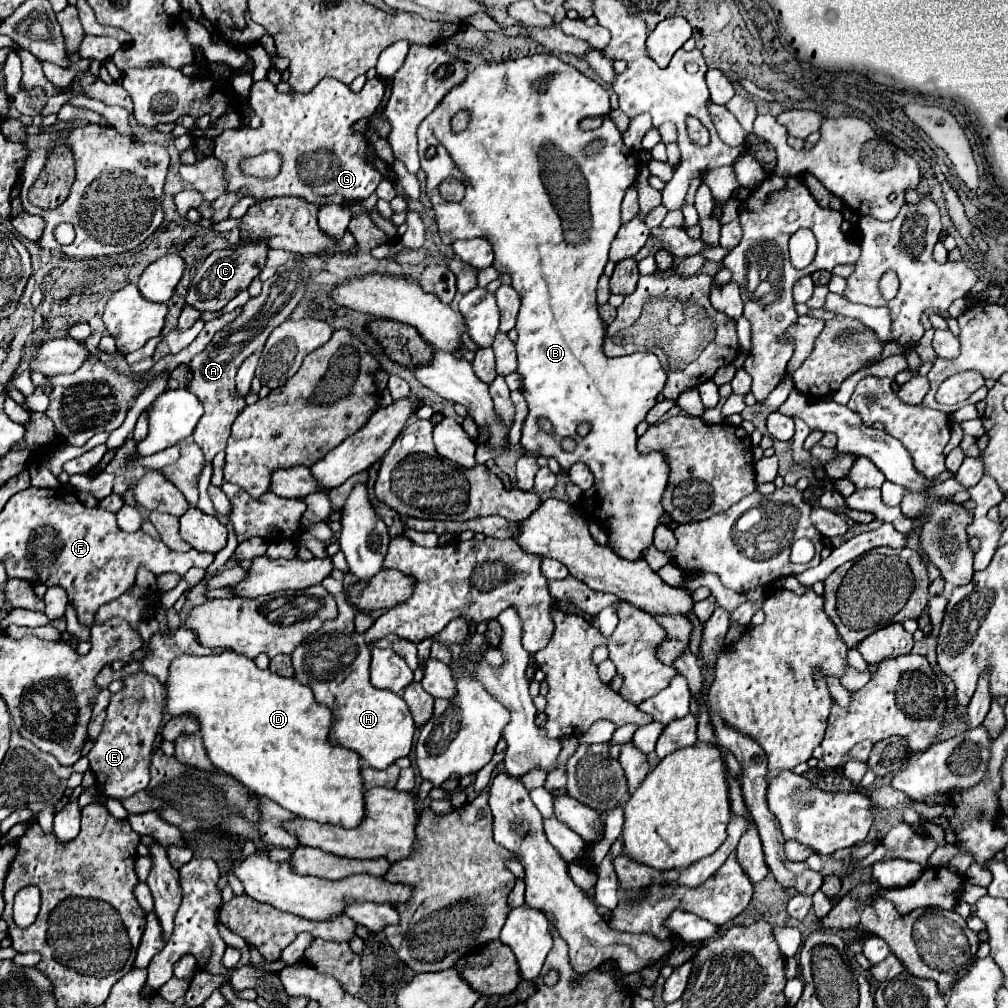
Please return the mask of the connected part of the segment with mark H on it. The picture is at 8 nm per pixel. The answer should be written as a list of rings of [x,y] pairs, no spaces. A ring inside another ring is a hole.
[[[345,594],[335,596],[339,602],[339,616],[325,622],[317,634],[311,634],[301,646],[291,654],[295,678],[301,684],[307,684],[315,700],[329,706],[335,714],[335,726],[329,734],[331,744],[345,746],[357,752],[369,766],[385,770],[395,760],[409,756],[415,736],[415,722],[405,704],[405,700],[391,690],[377,690],[369,682],[369,662],[371,648],[365,644],[363,634],[353,626],[355,610],[347,604]],[[321,664],[347,664],[331,680],[321,680]]]

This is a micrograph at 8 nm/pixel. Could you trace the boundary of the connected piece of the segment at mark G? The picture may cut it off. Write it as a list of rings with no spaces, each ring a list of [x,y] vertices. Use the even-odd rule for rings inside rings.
[[[323,78],[311,92],[305,94],[281,94],[269,80],[253,82],[249,106],[254,113],[259,113],[261,126],[257,130],[225,130],[215,138],[213,154],[227,164],[227,170],[231,170],[231,182],[227,190],[249,190],[249,196],[261,200],[299,196],[317,206],[365,200],[371,192],[375,192],[383,176],[367,162],[367,158],[373,156],[373,148],[369,146],[365,134],[355,134],[351,126],[361,118],[369,118],[377,134],[387,138],[389,126],[381,120],[383,98],[385,86],[379,78],[367,80],[359,92],[353,92],[347,84],[335,78]],[[265,152],[277,152],[283,164],[273,180],[257,182],[257,178],[251,178],[241,170],[241,164],[245,158]]]

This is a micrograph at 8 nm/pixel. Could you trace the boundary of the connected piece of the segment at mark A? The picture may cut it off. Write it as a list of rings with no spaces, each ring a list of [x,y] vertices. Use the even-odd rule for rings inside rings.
[[[295,256],[295,258],[287,260],[285,264],[281,264],[277,268],[277,272],[269,280],[263,282],[263,292],[257,298],[251,298],[243,306],[241,316],[237,316],[227,328],[219,330],[219,334],[215,334],[215,338],[207,344],[207,348],[201,354],[197,354],[189,364],[193,370],[193,380],[189,382],[189,390],[205,406],[205,414],[201,416],[197,428],[193,430],[193,440],[199,444],[199,448],[205,454],[205,460],[207,460],[207,466],[203,468],[203,472],[199,476],[199,504],[197,504],[197,508],[207,514],[217,516],[213,510],[213,504],[209,500],[209,494],[207,494],[211,472],[213,472],[211,460],[215,458],[217,452],[223,452],[227,448],[231,424],[239,416],[239,412],[247,406],[245,400],[239,398],[235,392],[235,374],[245,358],[263,350],[273,328],[277,328],[281,322],[285,322],[289,318],[293,308],[301,302],[309,280],[311,280],[311,270],[307,268],[307,264],[303,262],[301,256]]]

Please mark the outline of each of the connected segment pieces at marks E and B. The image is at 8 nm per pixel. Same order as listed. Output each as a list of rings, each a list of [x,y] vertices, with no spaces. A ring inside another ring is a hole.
[[[139,672],[123,684],[123,690],[111,696],[103,730],[87,754],[90,769],[97,776],[97,790],[115,800],[125,800],[149,784],[149,762],[165,710],[165,688],[155,676]]]
[[[533,54],[533,56],[525,56],[525,58],[519,58],[519,60],[511,60],[511,62],[501,62],[501,64],[491,64],[491,66],[477,66],[469,76],[467,76],[467,82],[455,86],[455,90],[451,90],[447,94],[447,98],[443,98],[443,102],[419,124],[419,130],[417,130],[417,138],[419,138],[419,158],[421,158],[421,168],[425,170],[427,174],[427,194],[431,198],[431,204],[433,204],[433,210],[435,210],[435,220],[437,220],[437,226],[439,226],[439,236],[445,244],[451,244],[455,240],[466,240],[474,238],[476,236],[483,236],[491,242],[493,250],[495,250],[495,268],[503,274],[511,274],[511,286],[517,290],[517,294],[521,296],[521,308],[519,308],[519,316],[517,316],[517,332],[519,332],[519,340],[517,340],[517,360],[519,360],[519,366],[517,366],[517,374],[523,378],[521,382],[521,392],[525,396],[528,404],[528,414],[523,422],[523,434],[521,434],[521,448],[525,452],[537,452],[537,454],[545,457],[553,457],[558,461],[559,465],[564,470],[569,470],[574,463],[583,462],[591,468],[593,476],[595,476],[595,484],[593,484],[593,492],[595,492],[595,512],[597,512],[597,518],[603,522],[603,526],[607,528],[607,536],[609,536],[609,546],[613,548],[613,552],[629,562],[635,562],[635,560],[643,560],[645,556],[645,550],[653,544],[653,532],[655,528],[659,526],[659,518],[665,514],[663,510],[663,504],[661,504],[661,498],[663,498],[663,492],[665,492],[665,486],[667,486],[667,480],[669,480],[669,466],[667,466],[667,458],[661,450],[651,450],[647,454],[641,454],[637,450],[637,424],[645,420],[647,412],[657,404],[657,396],[659,392],[663,390],[665,386],[665,380],[667,380],[667,372],[665,368],[661,366],[659,358],[653,354],[653,352],[633,352],[631,356],[623,356],[623,358],[607,358],[605,352],[603,352],[603,340],[605,340],[605,322],[601,320],[599,312],[597,312],[597,298],[595,298],[595,290],[597,290],[597,282],[603,275],[605,264],[607,264],[607,254],[609,254],[609,246],[621,226],[621,218],[619,218],[619,212],[621,212],[621,200],[623,200],[623,194],[625,190],[635,182],[635,176],[637,176],[637,156],[631,148],[627,148],[623,144],[623,138],[621,138],[621,132],[615,128],[613,120],[609,118],[609,94],[603,86],[599,86],[597,82],[589,80],[587,76],[583,76],[579,70],[575,70],[573,66],[561,62],[557,56],[551,56],[551,54]],[[547,74],[555,74],[555,78],[547,84],[545,90],[541,92],[535,92],[533,90],[533,82],[547,76]],[[459,110],[469,110],[471,112],[471,122],[467,126],[467,130],[459,132],[459,134],[453,134],[451,132],[451,126],[449,126],[449,120],[453,118],[455,112]],[[583,118],[603,118],[603,124],[595,130],[589,130],[589,132],[583,132],[579,130],[579,122]],[[595,138],[603,138],[605,140],[605,148],[587,158],[583,156],[583,146],[587,146],[591,140]],[[445,178],[457,178],[459,182],[465,184],[467,188],[467,196],[461,200],[461,202],[447,202],[445,198],[441,198],[439,194],[439,184],[445,180]],[[537,416],[545,416],[551,420],[551,424],[555,426],[555,436],[549,436],[549,434],[543,434],[539,428],[537,428]],[[583,422],[589,422],[591,424],[591,430],[587,436],[579,436],[577,434],[577,426],[583,424]],[[565,436],[571,436],[575,442],[577,442],[577,448],[575,452],[563,452],[561,446],[559,446],[559,440],[565,438]]]

